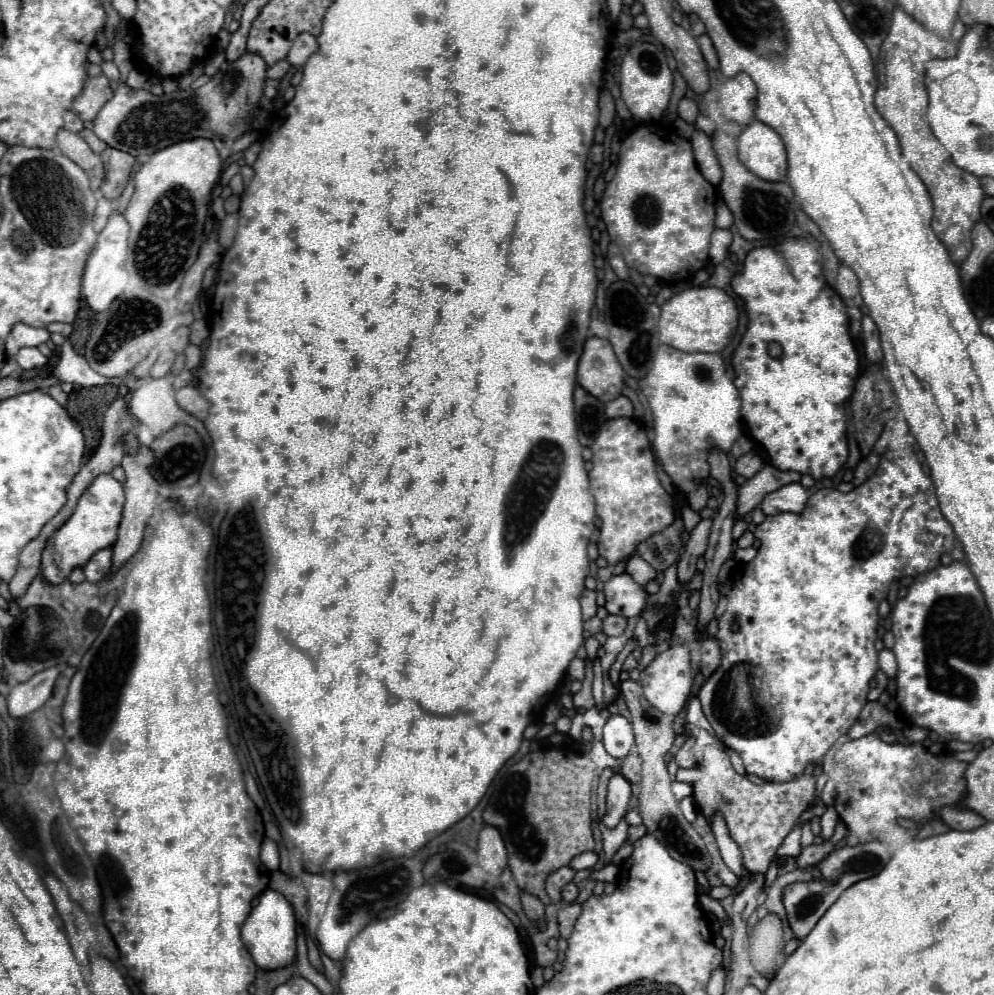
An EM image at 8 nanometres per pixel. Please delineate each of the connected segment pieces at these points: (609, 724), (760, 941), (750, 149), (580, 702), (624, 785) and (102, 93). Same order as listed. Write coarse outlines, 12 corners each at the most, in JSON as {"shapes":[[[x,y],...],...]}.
{"shapes":[[[614,715],[604,725],[606,751],[624,759],[634,747],[632,725]],[[762,917],[750,933],[754,967],[772,977],[782,921]],[[748,123],[740,161],[766,181],[786,179],[786,149],[774,129]],[[586,659],[582,689],[574,695],[574,707],[592,709],[592,661]],[[622,775],[608,783],[602,823],[614,829],[630,801],[630,783]],[[106,75],[88,77],[70,111],[92,121],[110,97]]]}

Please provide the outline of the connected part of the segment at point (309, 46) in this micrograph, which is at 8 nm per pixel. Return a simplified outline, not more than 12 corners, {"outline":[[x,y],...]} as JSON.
{"outline":[[300,33],[288,53],[294,67],[302,67],[318,49],[316,37]]}

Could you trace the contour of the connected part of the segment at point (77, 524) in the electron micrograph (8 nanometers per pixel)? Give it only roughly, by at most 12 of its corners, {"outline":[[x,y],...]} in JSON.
{"outline":[[102,473],[42,551],[40,573],[60,585],[112,547],[124,487]]}

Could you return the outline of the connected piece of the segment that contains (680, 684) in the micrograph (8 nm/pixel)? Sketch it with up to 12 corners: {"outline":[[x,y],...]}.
{"outline":[[684,645],[662,651],[642,673],[650,705],[678,715],[690,698]]}

